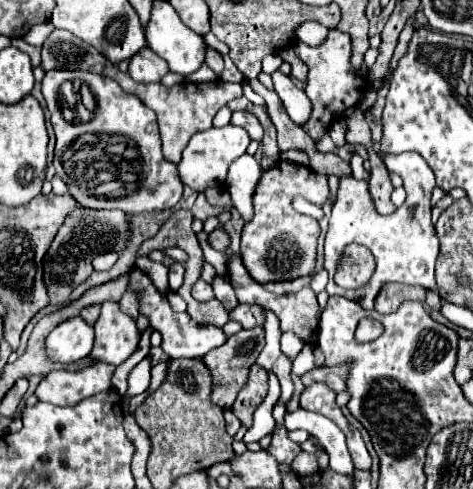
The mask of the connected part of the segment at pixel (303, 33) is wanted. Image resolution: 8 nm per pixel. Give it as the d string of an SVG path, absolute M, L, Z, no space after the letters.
M307 21L297 28L296 36L301 42L311 47L317 47L325 41L328 32L329 29L318 22Z

